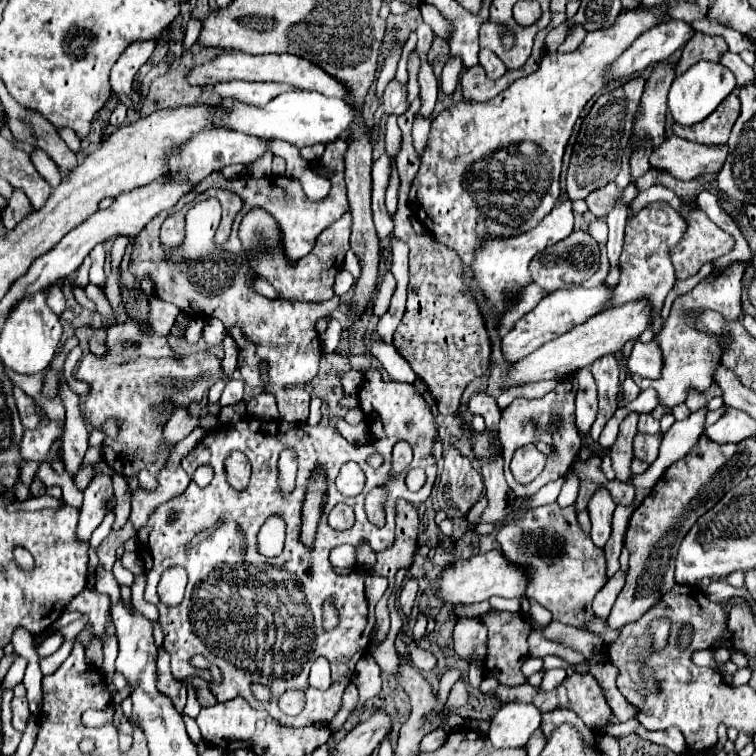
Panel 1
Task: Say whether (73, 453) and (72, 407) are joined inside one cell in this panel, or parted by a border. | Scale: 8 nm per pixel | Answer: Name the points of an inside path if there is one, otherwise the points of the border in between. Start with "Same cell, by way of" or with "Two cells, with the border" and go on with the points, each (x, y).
Same cell, by way of (70, 452)

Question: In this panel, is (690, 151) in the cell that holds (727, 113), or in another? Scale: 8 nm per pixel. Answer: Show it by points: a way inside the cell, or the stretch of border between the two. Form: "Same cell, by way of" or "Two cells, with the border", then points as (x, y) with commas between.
Two cells, with the border (675, 135), (681, 136), (686, 140), (690, 140), (690, 142), (697, 142), (701, 145), (722, 145), (727, 143)

